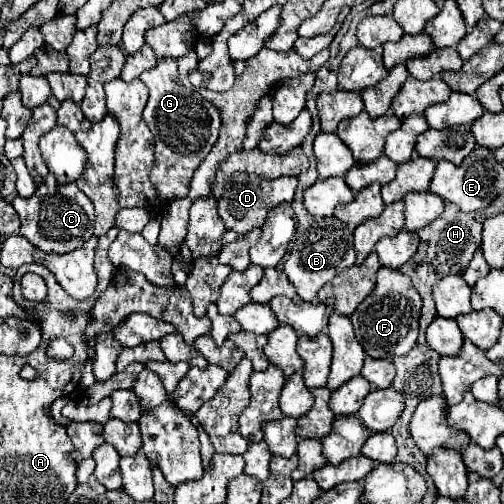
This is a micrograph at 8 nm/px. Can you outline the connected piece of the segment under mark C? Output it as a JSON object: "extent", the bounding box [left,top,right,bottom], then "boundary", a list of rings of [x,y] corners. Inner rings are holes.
{"extent":[11,174,95,254],"boundary":[[[49,174],[43,186],[39,186],[39,190],[31,198],[17,196],[11,204],[21,218],[19,234],[43,252],[67,254],[83,246],[87,238],[93,236],[95,224],[93,202],[77,188],[77,184],[61,184]]]}

